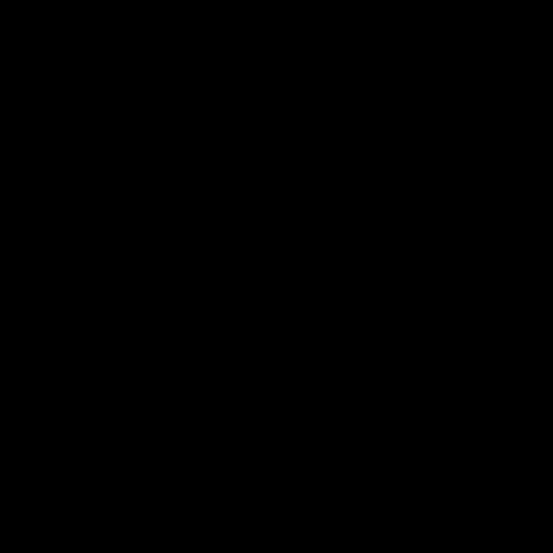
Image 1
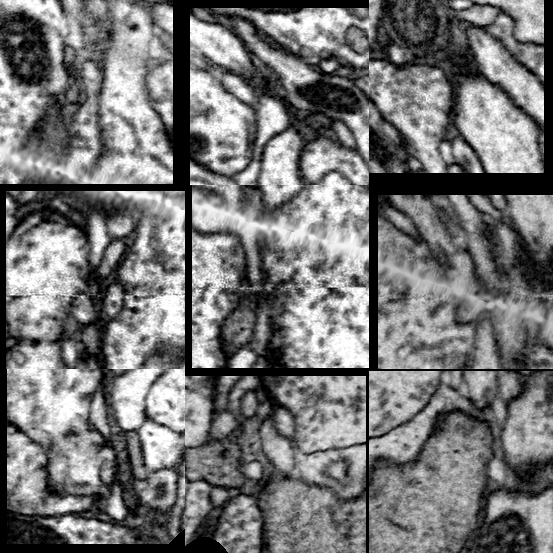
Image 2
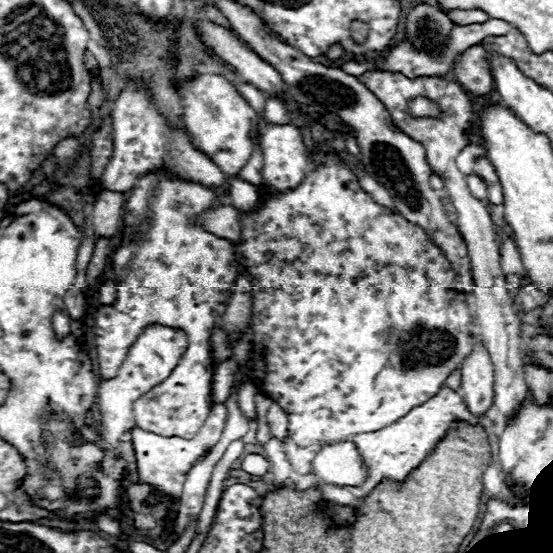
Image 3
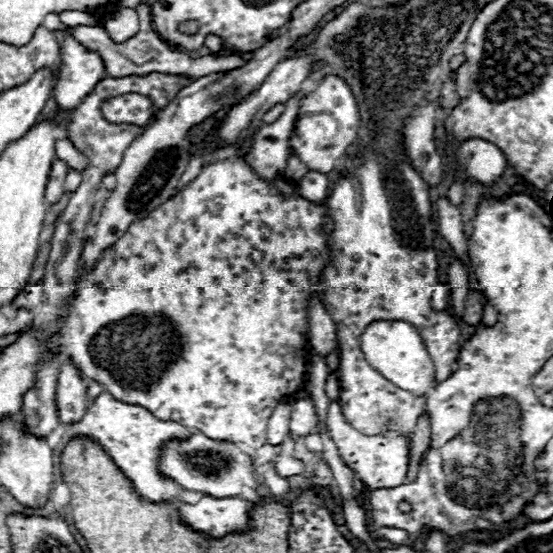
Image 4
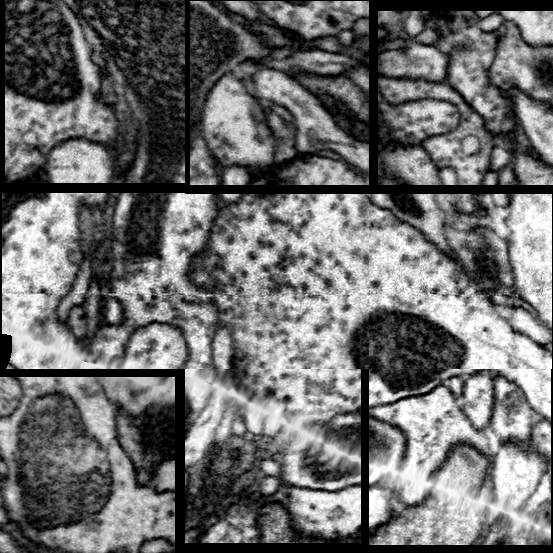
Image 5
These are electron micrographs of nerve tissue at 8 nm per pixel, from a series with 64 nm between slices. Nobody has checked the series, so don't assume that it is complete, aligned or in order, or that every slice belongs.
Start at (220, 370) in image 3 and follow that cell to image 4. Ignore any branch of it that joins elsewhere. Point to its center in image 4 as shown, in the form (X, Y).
(330, 387)

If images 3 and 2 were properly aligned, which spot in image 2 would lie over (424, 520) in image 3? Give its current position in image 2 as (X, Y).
(429, 524)

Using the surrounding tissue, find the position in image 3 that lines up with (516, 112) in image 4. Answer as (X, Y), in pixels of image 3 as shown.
(36, 112)

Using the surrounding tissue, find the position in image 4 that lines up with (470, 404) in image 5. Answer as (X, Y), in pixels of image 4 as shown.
(75, 414)

